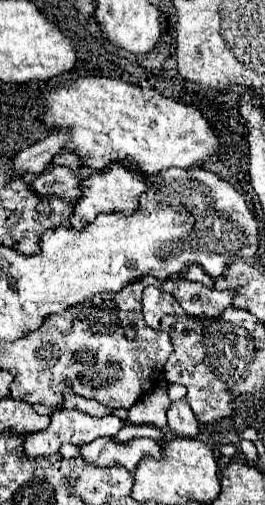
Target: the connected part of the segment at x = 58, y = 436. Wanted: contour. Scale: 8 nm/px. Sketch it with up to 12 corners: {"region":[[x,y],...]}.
{"region":[[58,409],[44,431],[24,435],[30,459],[54,455],[62,443],[112,437],[124,421]]}

